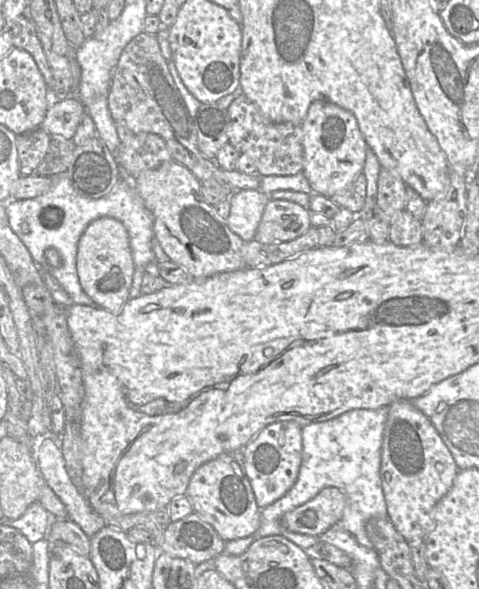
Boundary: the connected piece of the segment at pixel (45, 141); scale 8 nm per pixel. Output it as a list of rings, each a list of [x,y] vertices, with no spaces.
[[[42,127],[16,136],[21,176],[29,176],[35,172],[48,151],[50,138],[51,136]]]

